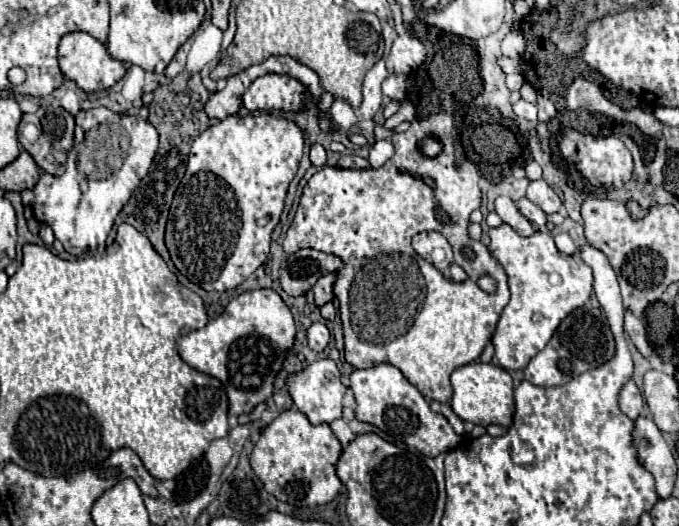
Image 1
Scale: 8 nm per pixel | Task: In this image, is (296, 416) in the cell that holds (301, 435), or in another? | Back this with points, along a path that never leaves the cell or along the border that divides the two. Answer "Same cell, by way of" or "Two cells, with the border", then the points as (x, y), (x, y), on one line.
Same cell, by way of (304, 434)

